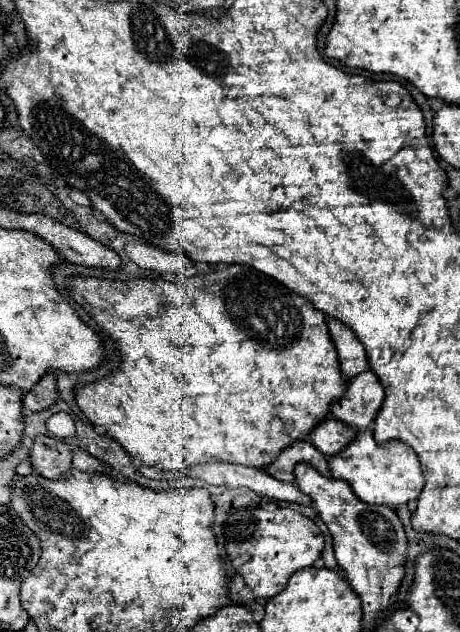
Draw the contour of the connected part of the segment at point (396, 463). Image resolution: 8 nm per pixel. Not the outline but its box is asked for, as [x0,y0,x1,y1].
[327,428,425,508]

